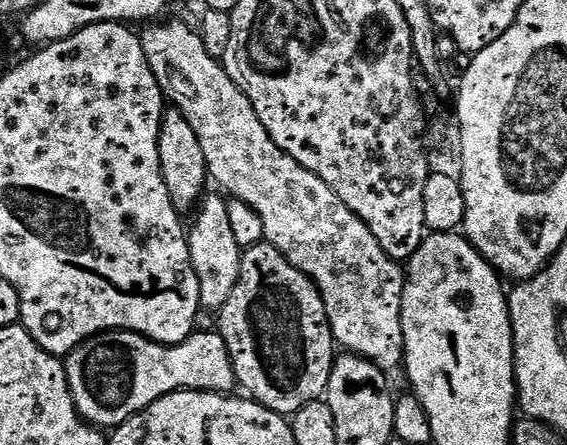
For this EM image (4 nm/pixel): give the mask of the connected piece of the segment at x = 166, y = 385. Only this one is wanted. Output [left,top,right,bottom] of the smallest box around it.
[99,329,237,429]

